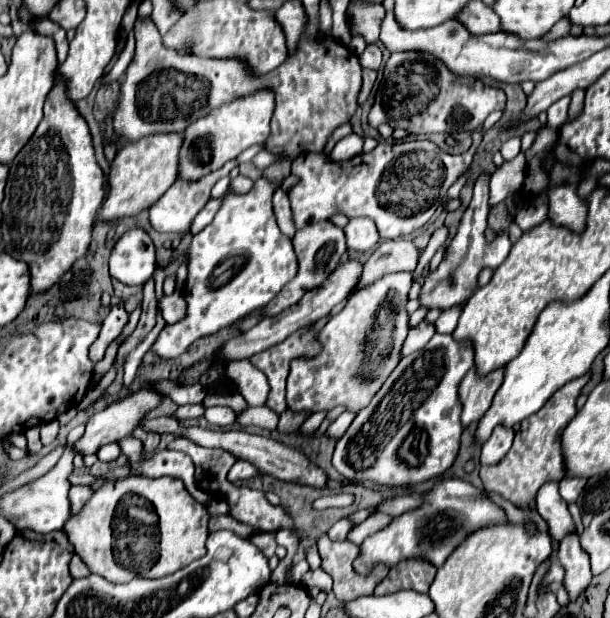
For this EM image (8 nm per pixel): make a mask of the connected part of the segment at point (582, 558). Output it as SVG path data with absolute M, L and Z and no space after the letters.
M569 535L561 541L557 549L557 558L565 569L563 587L569 595L569 601L575 601L591 583L591 569L589 569L589 557L579 545L579 535Z

